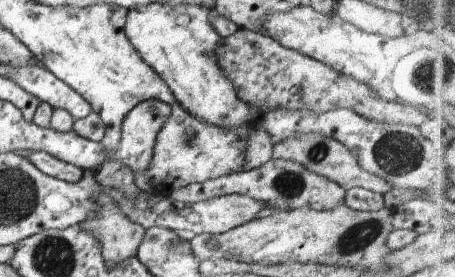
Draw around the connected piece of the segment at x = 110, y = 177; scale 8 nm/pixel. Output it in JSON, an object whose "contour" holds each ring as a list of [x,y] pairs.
{"contour":[[[106,160],[95,178],[105,188],[116,188],[122,190],[127,196],[136,196],[139,191],[139,187],[135,184],[136,177],[130,167],[116,160]]]}

